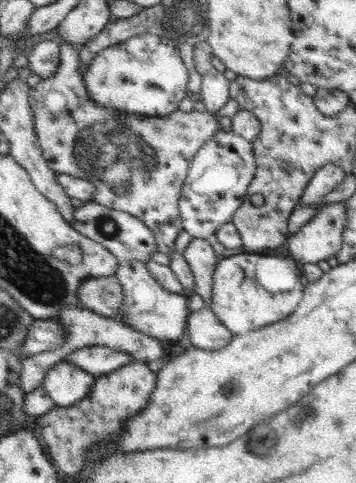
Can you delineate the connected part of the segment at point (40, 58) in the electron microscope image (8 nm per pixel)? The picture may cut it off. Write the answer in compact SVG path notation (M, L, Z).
M54 40L39 41L28 52L28 68L33 74L50 78L57 73L61 61L60 43Z

